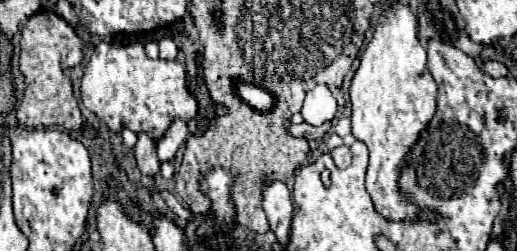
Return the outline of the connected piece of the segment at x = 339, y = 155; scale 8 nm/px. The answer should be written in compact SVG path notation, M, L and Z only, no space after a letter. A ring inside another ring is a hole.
M346 145L336 147L336 149L330 151L330 155L332 155L334 163L336 163L340 169L344 169L344 167L350 165L350 147L346 147Z

